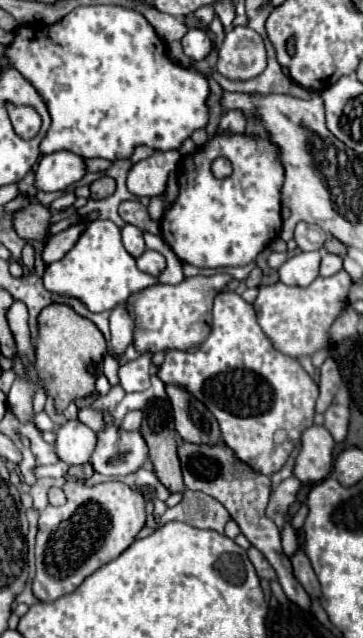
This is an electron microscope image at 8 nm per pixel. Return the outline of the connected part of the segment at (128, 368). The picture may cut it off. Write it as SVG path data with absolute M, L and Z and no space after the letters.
M141 355L135 361L129 361L119 367L119 381L121 387L131 393L131 391L145 391L149 389L149 367L151 367L151 355Z

